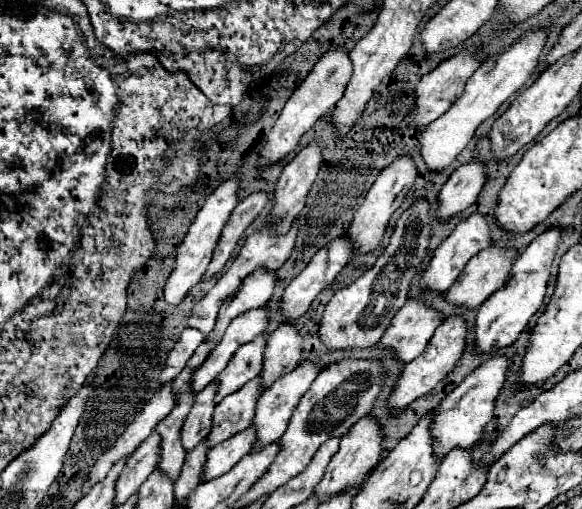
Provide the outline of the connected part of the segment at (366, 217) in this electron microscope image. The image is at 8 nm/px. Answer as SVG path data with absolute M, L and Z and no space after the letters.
M409 153L399 155L391 165L387 165L385 169L379 171L377 181L371 185L363 205L357 209L357 213L355 213L355 217L353 217L351 225L349 225L349 233L347 235L357 245L355 251L369 253L371 249L375 249L381 243L385 227L387 227L393 211L403 203L403 197L407 195L407 191L411 189L415 179L417 179L417 165L415 165L415 159Z

